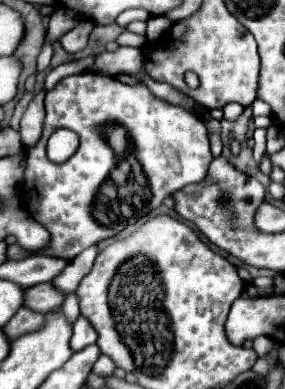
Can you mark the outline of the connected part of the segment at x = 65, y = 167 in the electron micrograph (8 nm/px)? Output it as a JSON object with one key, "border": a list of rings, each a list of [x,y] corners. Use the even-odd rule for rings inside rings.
{"border":[[[82,72],[64,78],[54,90],[46,92],[44,108],[46,118],[42,136],[36,146],[26,150],[26,172],[20,192],[26,212],[50,232],[48,246],[36,254],[56,256],[70,262],[82,250],[98,244],[100,240],[116,236],[140,216],[150,214],[166,196],[172,196],[188,184],[200,184],[208,174],[212,154],[204,120],[180,106],[172,106],[156,98],[144,84],[128,86],[114,80],[114,76]],[[58,128],[68,128],[80,136],[78,152],[64,164],[54,164],[46,158],[46,140]],[[118,128],[126,130],[134,156],[148,178],[148,196],[142,196],[142,208],[134,210],[132,218],[94,210],[102,182],[118,164],[116,152],[108,144],[110,134]]]}

